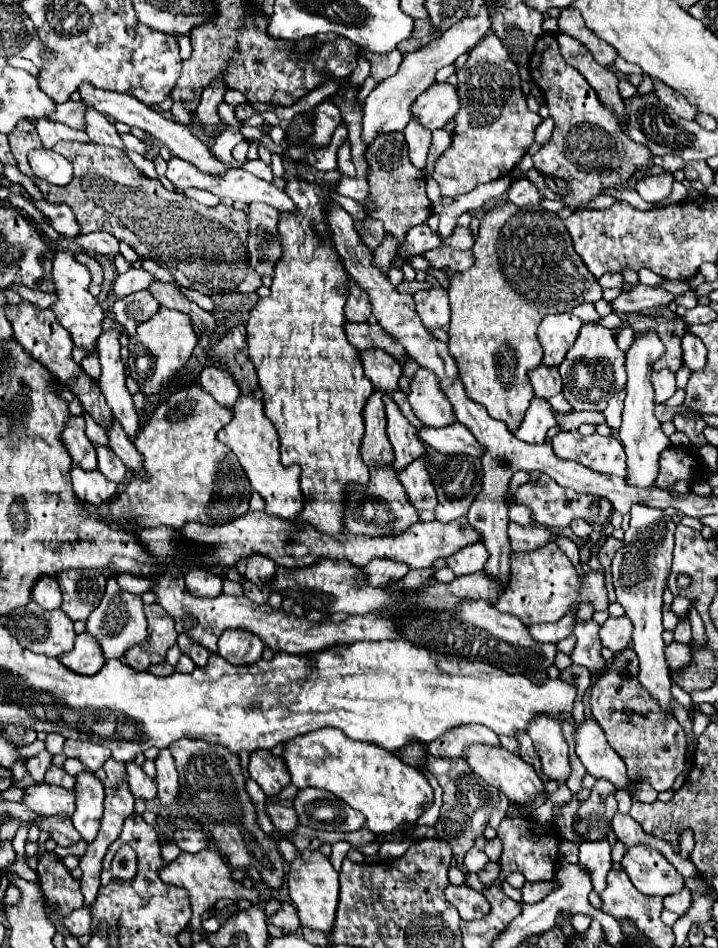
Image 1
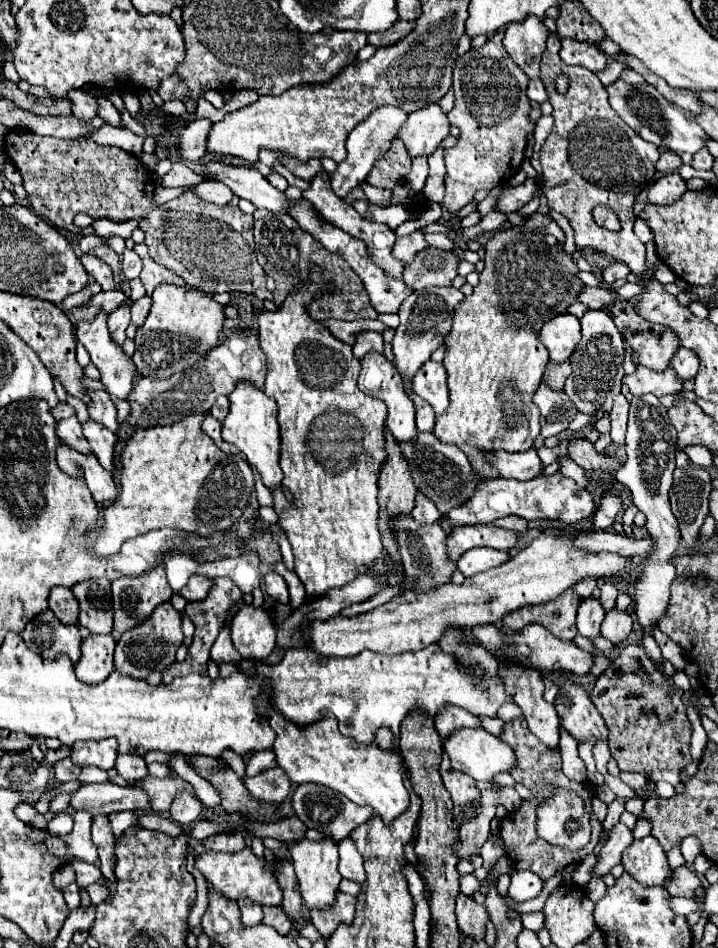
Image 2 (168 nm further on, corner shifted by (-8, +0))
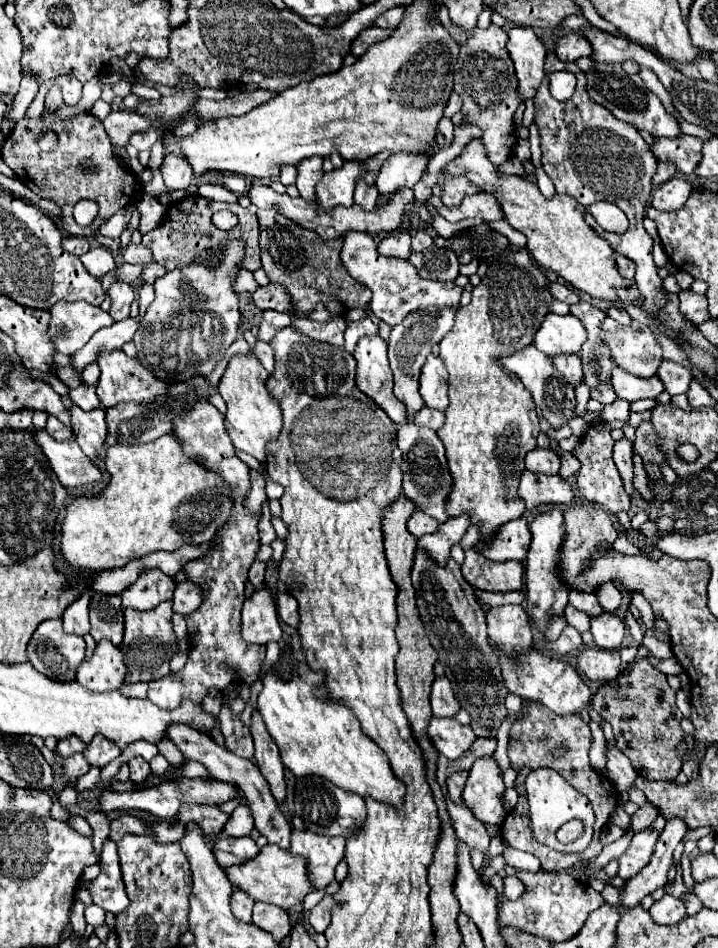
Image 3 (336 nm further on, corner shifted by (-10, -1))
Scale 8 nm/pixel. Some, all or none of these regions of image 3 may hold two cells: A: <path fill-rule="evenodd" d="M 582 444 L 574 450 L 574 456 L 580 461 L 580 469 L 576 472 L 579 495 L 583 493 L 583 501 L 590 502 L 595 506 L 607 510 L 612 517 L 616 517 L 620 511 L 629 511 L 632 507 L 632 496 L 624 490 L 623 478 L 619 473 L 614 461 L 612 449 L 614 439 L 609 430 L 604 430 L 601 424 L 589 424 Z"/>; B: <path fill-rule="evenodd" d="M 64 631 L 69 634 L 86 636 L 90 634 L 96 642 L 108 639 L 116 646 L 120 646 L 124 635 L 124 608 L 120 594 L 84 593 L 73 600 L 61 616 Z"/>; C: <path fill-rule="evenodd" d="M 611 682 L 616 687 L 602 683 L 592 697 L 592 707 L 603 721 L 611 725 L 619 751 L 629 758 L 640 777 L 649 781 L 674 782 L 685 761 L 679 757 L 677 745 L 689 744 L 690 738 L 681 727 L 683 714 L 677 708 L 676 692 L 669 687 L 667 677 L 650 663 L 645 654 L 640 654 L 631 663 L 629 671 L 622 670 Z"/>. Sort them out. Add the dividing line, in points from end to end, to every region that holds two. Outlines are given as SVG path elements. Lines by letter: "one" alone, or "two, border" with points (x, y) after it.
A: one
B: two, border (91, 594), (87, 607), (89, 632)
C: one

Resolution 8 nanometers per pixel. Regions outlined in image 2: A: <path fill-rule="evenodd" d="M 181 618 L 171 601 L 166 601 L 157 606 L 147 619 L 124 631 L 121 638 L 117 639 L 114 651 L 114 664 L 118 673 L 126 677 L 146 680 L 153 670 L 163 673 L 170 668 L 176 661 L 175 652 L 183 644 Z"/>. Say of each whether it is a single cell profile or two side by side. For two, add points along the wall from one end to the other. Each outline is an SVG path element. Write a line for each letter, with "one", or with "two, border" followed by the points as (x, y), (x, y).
A: one

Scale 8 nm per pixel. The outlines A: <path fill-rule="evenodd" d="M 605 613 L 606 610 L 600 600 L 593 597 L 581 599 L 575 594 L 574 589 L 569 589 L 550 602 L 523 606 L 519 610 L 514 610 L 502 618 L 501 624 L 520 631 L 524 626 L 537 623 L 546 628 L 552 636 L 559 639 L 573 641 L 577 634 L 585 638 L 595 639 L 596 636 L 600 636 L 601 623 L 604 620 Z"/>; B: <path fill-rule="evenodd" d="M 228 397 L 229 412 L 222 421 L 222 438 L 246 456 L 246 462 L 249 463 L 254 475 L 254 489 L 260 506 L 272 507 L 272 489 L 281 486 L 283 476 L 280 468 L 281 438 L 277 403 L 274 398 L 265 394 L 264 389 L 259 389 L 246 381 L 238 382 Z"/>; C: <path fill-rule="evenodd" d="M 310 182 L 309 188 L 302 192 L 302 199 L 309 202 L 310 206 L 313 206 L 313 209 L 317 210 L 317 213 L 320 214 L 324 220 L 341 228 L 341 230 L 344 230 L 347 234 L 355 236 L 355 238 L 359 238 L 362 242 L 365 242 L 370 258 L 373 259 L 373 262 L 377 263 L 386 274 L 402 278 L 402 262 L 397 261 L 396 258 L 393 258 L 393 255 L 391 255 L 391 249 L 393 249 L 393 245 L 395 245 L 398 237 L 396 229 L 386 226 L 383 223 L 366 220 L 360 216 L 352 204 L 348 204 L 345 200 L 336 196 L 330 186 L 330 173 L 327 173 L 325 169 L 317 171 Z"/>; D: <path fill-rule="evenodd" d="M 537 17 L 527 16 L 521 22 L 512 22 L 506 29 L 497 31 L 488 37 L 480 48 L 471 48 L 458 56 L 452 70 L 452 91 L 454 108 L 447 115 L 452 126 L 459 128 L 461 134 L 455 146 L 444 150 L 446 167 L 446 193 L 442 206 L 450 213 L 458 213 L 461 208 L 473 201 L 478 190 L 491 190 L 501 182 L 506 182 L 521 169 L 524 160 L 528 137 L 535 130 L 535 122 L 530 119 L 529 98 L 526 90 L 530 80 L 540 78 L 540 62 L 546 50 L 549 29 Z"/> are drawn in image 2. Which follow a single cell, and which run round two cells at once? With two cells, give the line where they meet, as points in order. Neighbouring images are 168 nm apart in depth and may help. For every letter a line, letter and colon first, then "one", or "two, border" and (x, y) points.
A: two, border (582, 599), (577, 604), (575, 614), (575, 629), (577, 633)
B: two, border (250, 465), (255, 468), (260, 474), (262, 481), (271, 489)
C: one
D: two, border (503, 30), (501, 42), (506, 52), (530, 79)

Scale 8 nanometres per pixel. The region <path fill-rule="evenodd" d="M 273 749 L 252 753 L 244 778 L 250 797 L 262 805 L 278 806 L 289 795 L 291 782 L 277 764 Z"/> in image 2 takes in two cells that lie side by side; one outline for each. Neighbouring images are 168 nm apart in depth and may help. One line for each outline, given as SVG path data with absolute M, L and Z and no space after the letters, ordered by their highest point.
M273 749L252 753L248 764L246 764L246 776L244 779L253 778L253 776L261 774L264 770L275 768L278 765L276 759Z
M279 765L253 778L244 779L244 787L250 797L262 805L278 806L289 795L291 782Z

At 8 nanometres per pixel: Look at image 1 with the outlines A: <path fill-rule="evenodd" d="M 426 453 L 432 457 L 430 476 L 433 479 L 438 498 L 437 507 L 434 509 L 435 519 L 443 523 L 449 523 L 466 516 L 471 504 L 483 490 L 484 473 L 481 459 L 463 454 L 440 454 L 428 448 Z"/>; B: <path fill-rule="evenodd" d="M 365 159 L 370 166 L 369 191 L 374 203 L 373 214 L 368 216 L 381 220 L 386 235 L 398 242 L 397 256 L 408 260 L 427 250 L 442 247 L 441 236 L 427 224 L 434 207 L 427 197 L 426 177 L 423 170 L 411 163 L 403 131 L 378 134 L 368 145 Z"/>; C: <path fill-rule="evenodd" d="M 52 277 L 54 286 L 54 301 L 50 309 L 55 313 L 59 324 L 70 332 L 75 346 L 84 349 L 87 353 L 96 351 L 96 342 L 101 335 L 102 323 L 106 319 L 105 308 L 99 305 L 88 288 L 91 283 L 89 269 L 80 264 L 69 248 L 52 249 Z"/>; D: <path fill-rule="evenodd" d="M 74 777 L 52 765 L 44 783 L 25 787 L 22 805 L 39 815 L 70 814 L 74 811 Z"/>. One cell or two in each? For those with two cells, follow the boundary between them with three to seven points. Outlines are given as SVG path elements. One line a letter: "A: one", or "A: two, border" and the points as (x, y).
A: one
B: two, border (426, 223), (421, 222), (413, 225), (398, 245)
C: one
D: two, border (44, 783), (60, 785), (72, 790)

